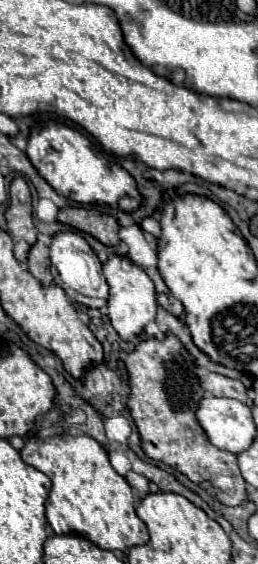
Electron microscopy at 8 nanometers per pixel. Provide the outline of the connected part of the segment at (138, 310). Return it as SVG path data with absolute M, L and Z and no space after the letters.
M114 255L104 263L104 275L110 285L110 297L108 297L108 317L112 321L112 327L118 331L118 335L124 341L132 341L146 323L154 321L156 317L156 291L154 283L146 275L146 271L138 265L134 265L128 257Z

